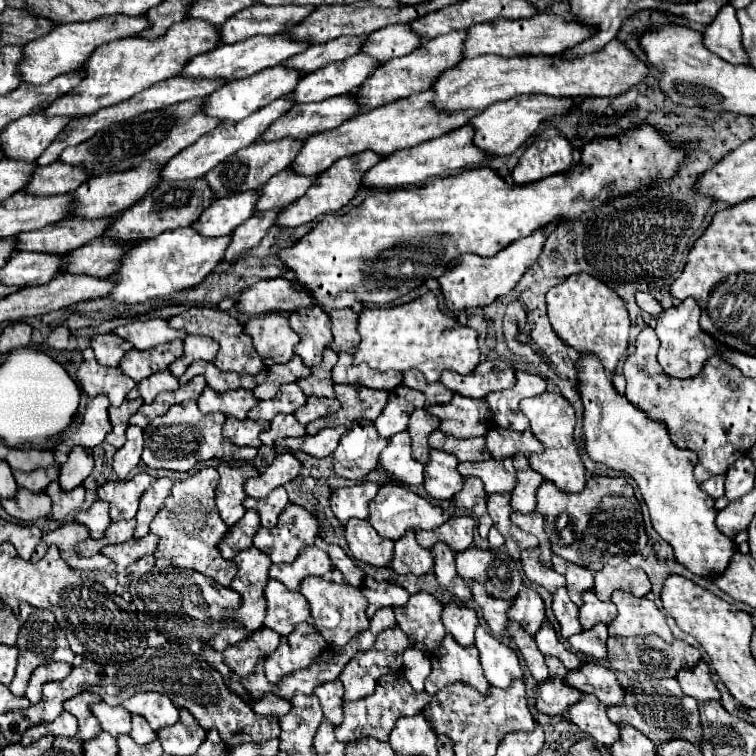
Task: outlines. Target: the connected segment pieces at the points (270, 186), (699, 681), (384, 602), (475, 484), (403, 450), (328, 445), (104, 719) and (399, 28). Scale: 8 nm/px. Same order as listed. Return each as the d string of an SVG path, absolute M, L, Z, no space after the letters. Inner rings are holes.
M289 168L273 176L265 186L263 186L263 196L257 202L257 212L269 210L269 208L285 208L297 198L301 198L313 180L317 176L295 176L297 172L291 172Z
M701 660L695 668L691 670L683 670L677 674L677 682L681 684L681 690L695 698L699 704L707 702L707 700L719 700L721 694L715 686L715 682L711 680L711 672L705 660Z
M365 576L365 584L361 584L361 592L369 600L367 616L371 618L379 608L385 606L403 606L409 600L409 592L397 584L375 582L371 576ZM365 586L365 592L363 592Z
M467 478L463 490L453 498L453 504L459 508L469 510L477 520L479 520L479 536L487 538L489 528L493 526L493 520L487 514L487 492L481 484L481 480L477 478Z
M407 430L391 436L389 446L381 452L381 464L397 482L407 486L423 484L425 466L411 456L411 436Z
M325 428L325 430L317 432L317 436L311 436L309 454L315 458L325 458L325 456L333 454L345 432L347 432L347 428Z
M97 702L97 704L91 704L91 712L99 720L101 728L105 732L109 732L111 736L117 738L121 734L131 732L131 714L125 712L125 708L109 706L105 702Z
M391 24L373 34L369 34L367 42L363 44L363 52L387 62L397 56L405 56L425 44L425 38L417 36L409 24Z

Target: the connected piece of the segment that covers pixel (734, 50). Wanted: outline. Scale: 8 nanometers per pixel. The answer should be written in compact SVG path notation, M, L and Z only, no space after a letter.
M731 4L723 6L717 18L703 30L705 48L721 56L729 64L749 64L749 56L741 44L741 26Z

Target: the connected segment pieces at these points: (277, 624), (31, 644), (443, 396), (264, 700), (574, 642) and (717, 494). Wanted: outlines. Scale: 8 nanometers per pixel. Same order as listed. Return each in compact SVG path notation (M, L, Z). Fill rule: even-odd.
M277 580L267 582L265 600L267 600L267 616L263 626L275 630L281 636L293 632L295 624L307 622L311 618L309 604L301 596L301 592L291 592Z
M33 608L29 620L21 626L21 632L17 634L17 644L15 648L19 650L19 658L17 658L17 672L15 672L15 678L13 682L9 684L9 690L13 692L13 696L23 696L25 694L25 688L27 688L27 682L29 682L29 676L31 672L41 666L41 664L49 664L49 662L73 662L75 654L71 652L67 640L65 640L65 632L61 632L53 612L49 610L39 610L39 608Z
M435 382L435 384L429 384L425 388L425 406L433 406L433 404L445 404L453 398L453 392L449 392L441 382Z
M261 696L261 700L251 700L247 702L251 710L259 716L281 716L289 712L289 702L281 700L279 696Z
M597 624L591 630L583 630L569 638L569 644L575 652L583 652L597 660L607 658L607 626Z
M713 476L707 482L701 484L701 488L711 496L711 498L721 498L725 494L725 476Z

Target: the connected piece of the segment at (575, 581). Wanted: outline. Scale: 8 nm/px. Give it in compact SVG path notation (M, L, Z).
M553 556L551 558L553 562L553 568L565 576L567 580L567 590L569 590L569 596L571 600L581 606L583 600L581 600L581 594L585 590L591 590L593 588L593 574L587 570L587 568L581 568L577 564L569 564L569 560L561 560L559 556Z

